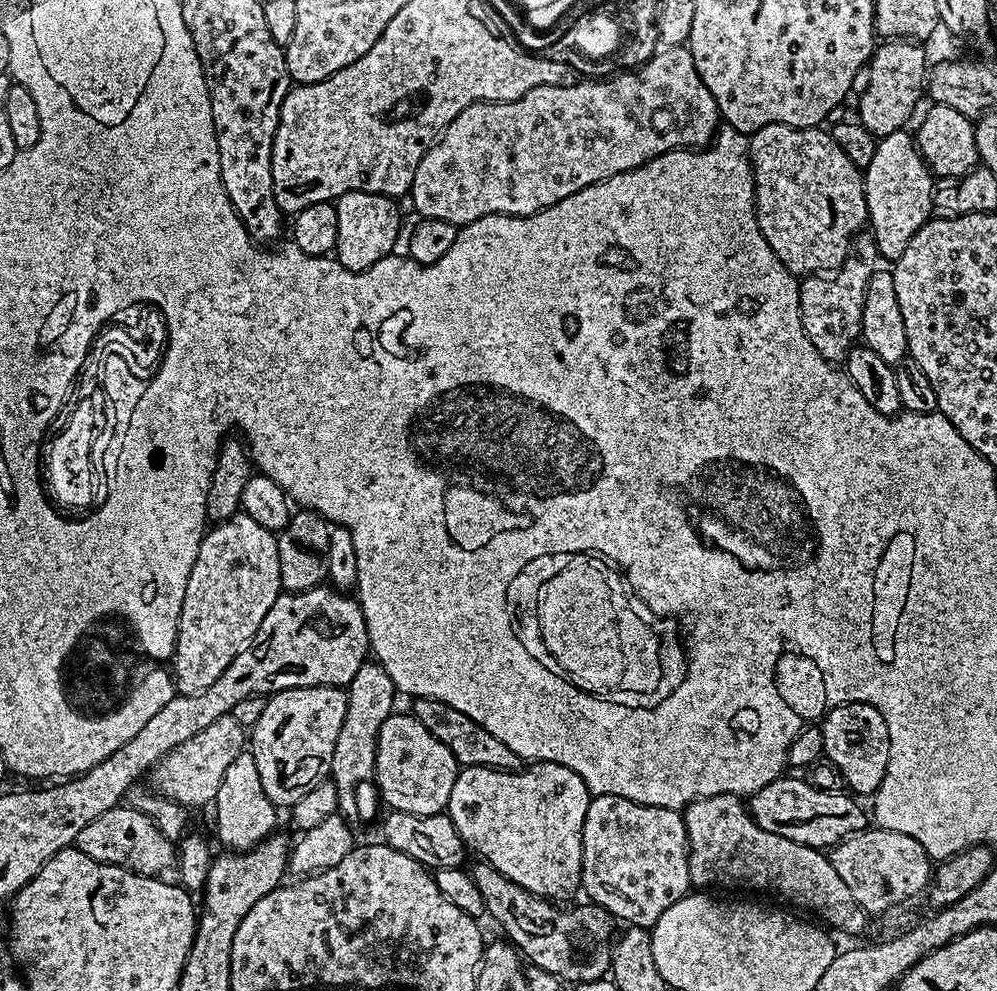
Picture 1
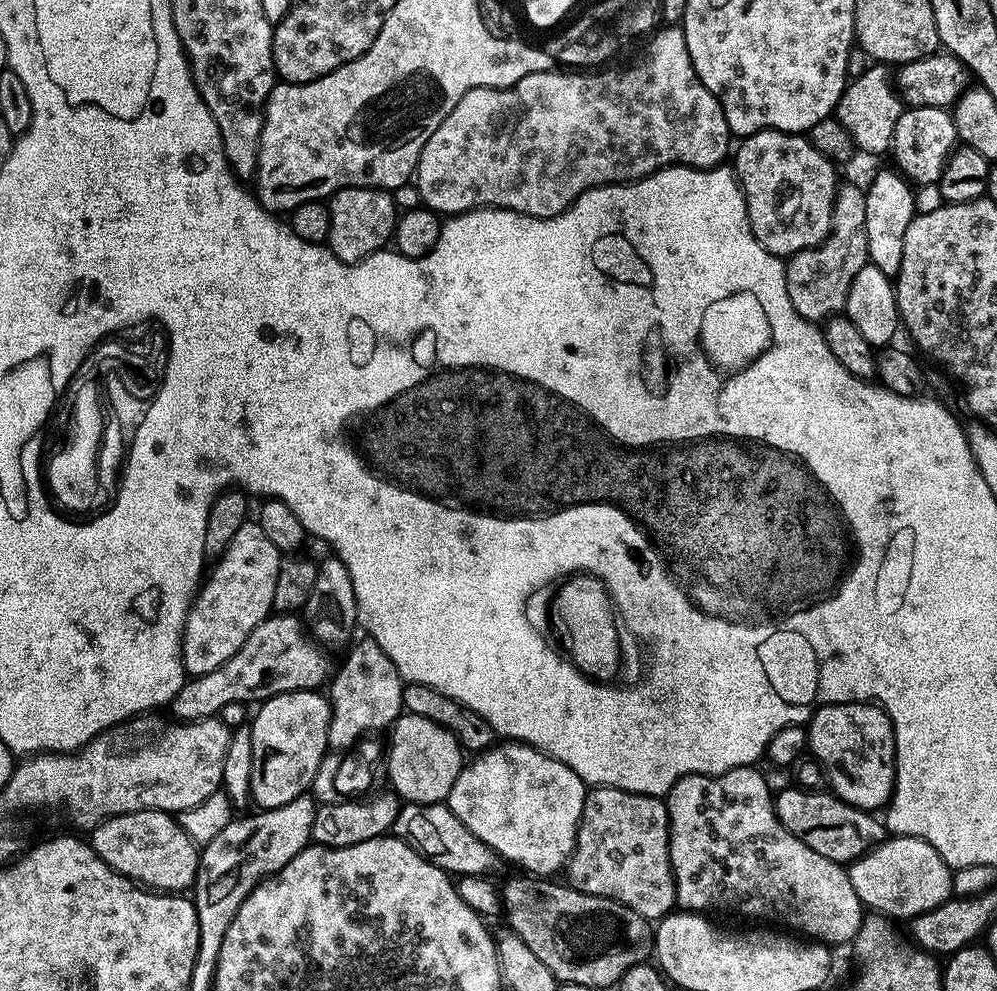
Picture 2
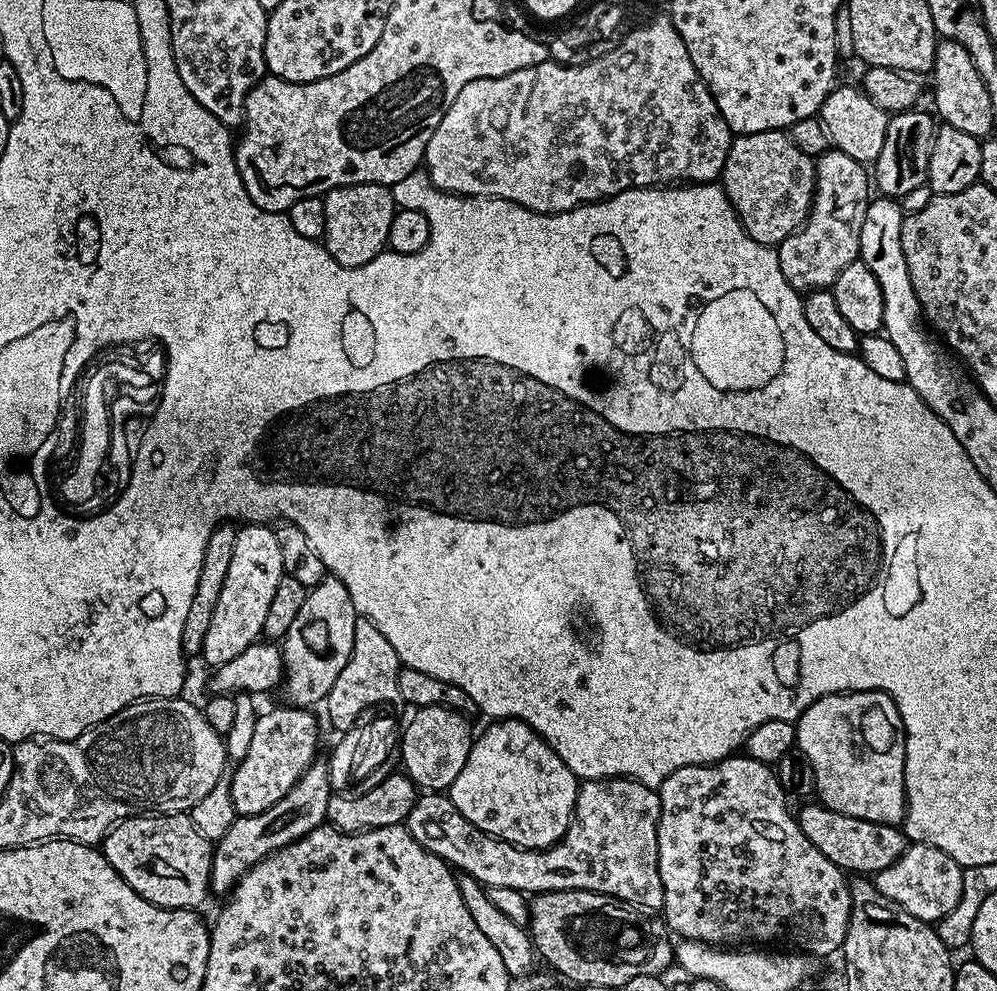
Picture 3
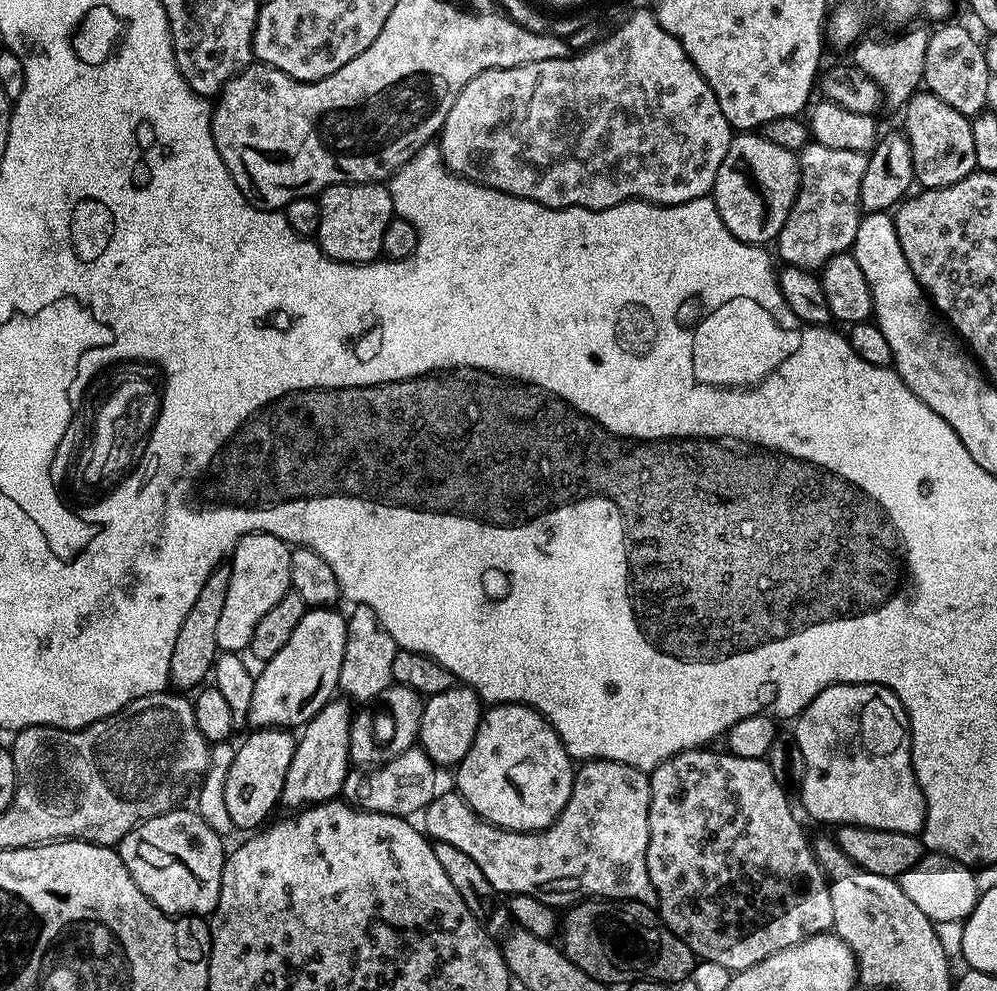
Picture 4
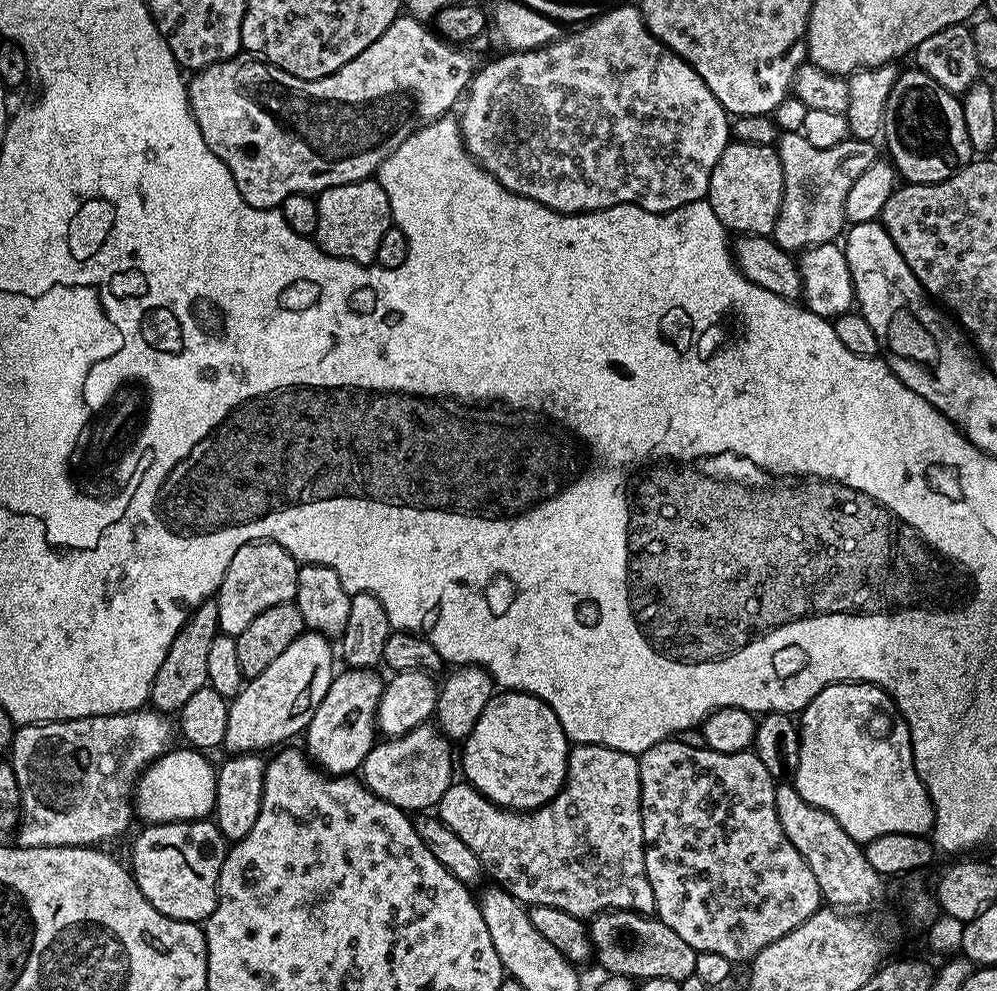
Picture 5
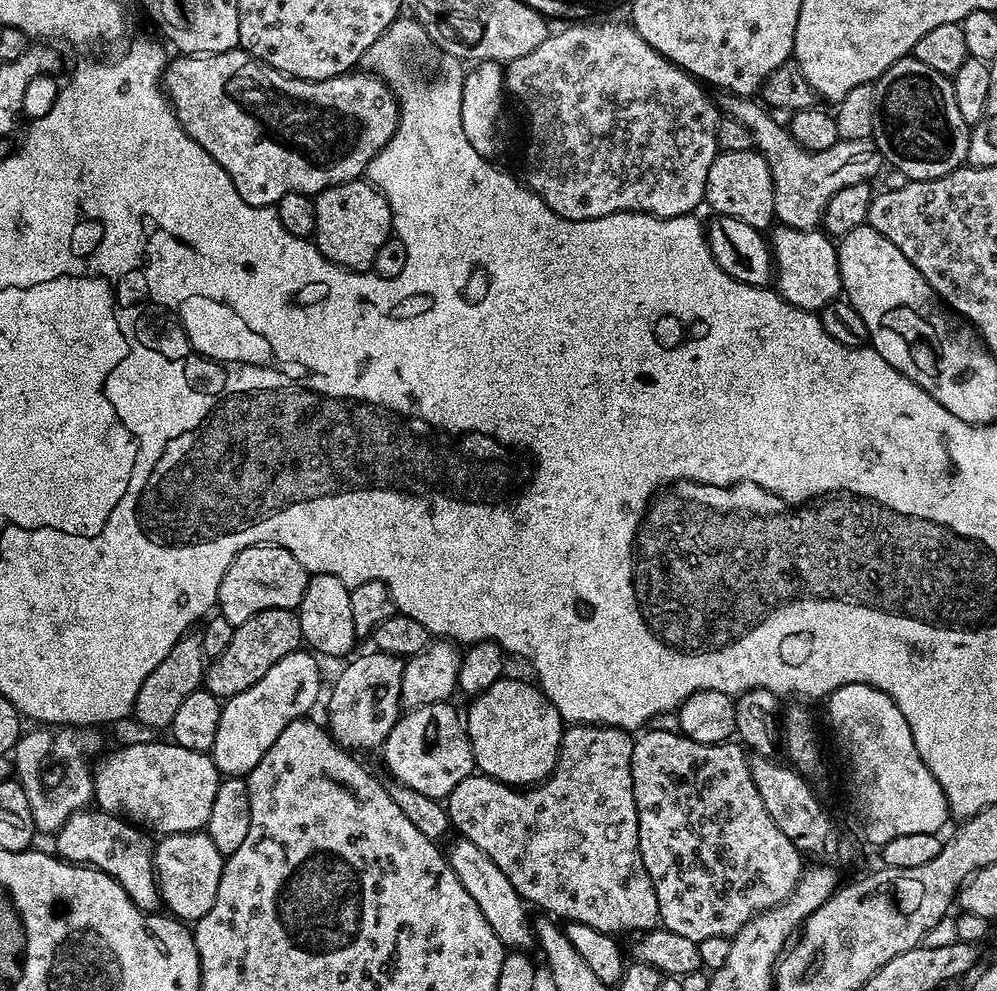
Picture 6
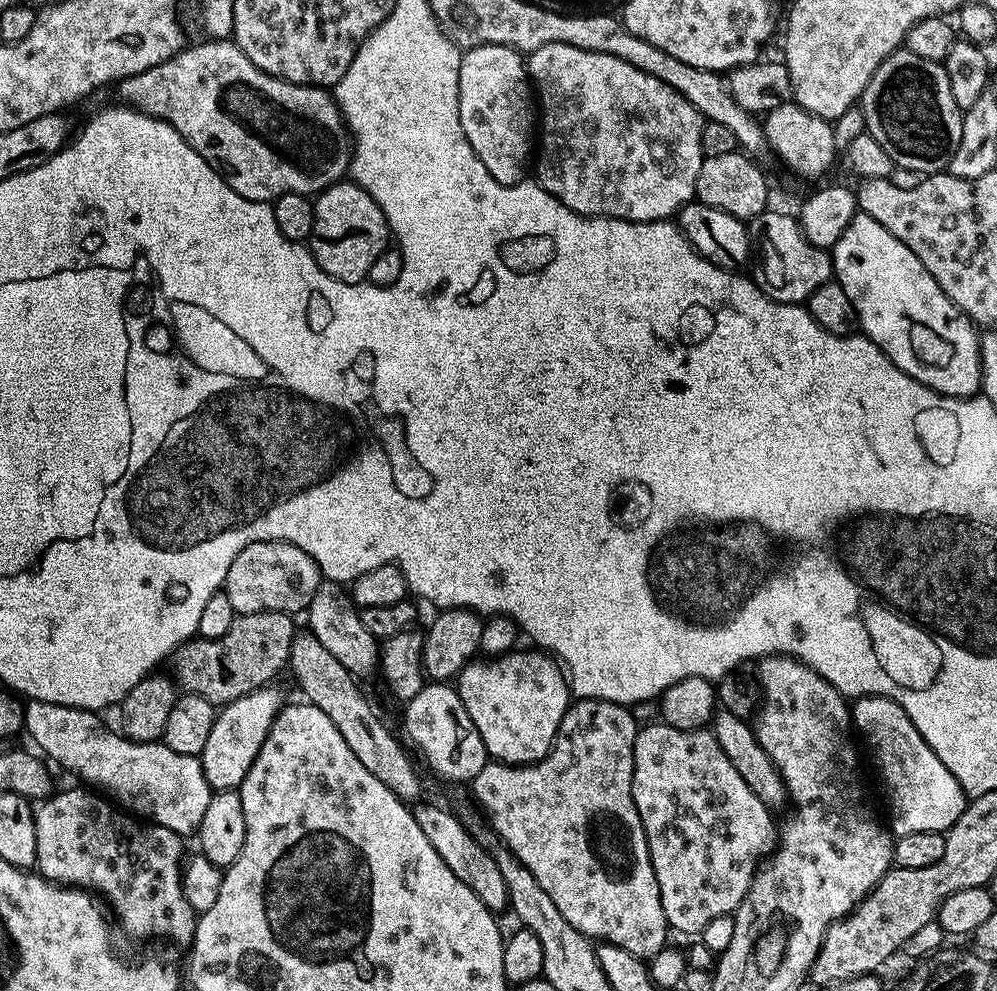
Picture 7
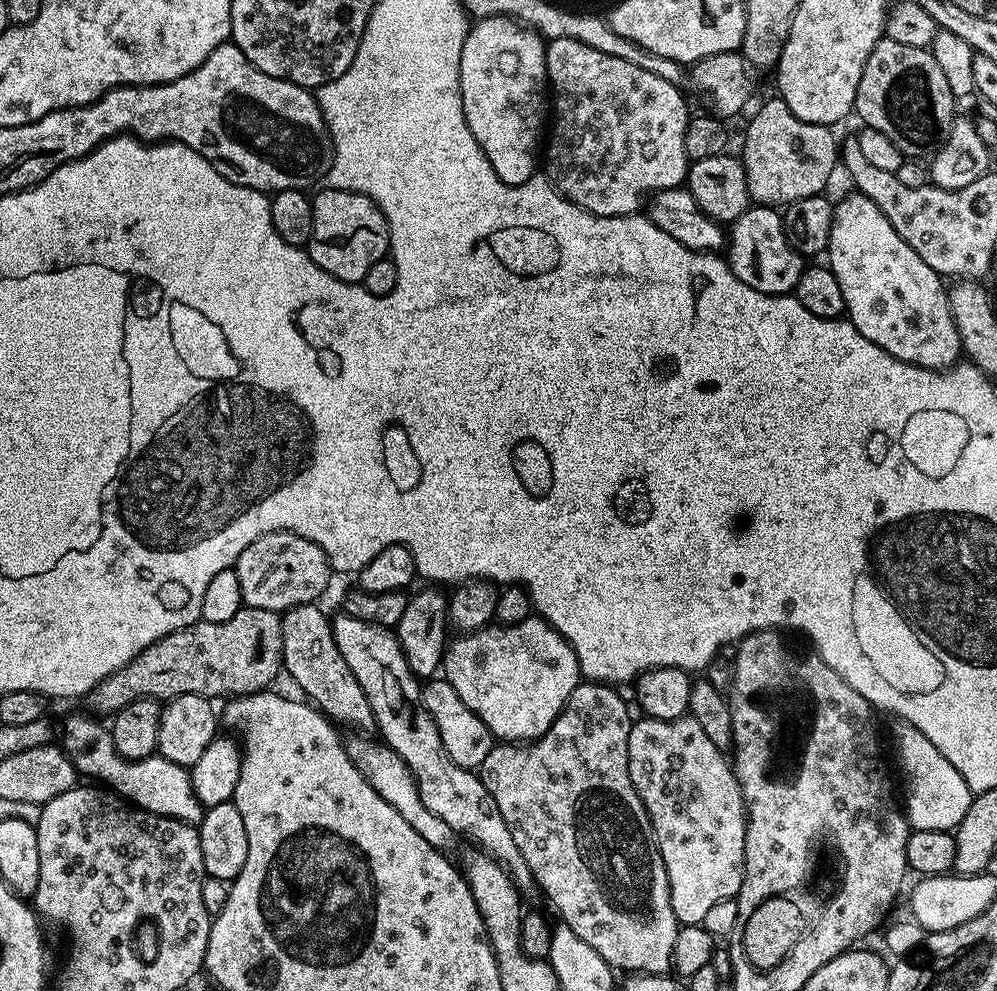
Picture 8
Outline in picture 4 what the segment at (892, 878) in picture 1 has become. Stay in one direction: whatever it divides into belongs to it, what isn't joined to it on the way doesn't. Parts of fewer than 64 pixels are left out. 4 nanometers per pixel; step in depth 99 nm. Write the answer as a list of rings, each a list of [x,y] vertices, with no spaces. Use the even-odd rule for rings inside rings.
[[[926,854],[910,870],[898,878],[902,894],[926,914],[933,924],[959,924],[968,919],[974,906],[980,900],[981,885],[976,885],[976,876],[967,864],[957,864],[947,856]]]

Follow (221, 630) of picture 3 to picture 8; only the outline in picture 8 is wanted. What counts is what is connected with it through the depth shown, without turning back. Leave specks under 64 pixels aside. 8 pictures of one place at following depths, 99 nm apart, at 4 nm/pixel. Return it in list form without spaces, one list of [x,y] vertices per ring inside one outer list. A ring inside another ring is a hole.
[[[266,532],[242,550],[235,562],[245,607],[285,612],[296,605],[319,601],[332,571],[325,552],[305,536],[293,532]]]

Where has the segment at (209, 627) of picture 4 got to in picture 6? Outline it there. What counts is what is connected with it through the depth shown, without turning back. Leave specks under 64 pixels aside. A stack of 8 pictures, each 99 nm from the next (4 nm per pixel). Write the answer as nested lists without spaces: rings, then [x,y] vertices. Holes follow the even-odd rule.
[[[185,634],[150,670],[150,678],[142,682],[142,690],[138,690],[138,698],[132,707],[132,716],[144,728],[171,729],[174,722],[174,714],[182,707],[186,694],[201,691],[206,671],[206,657],[202,650],[202,638],[199,634]],[[193,635],[193,636],[192,636]]]

